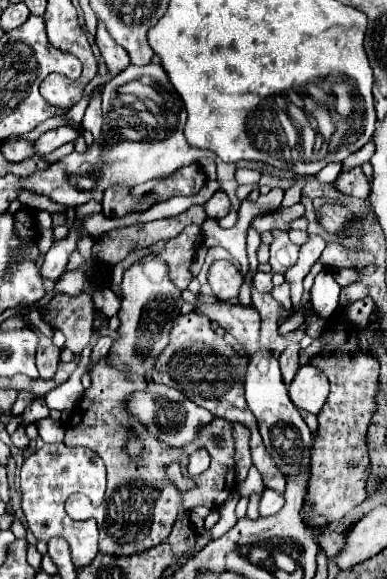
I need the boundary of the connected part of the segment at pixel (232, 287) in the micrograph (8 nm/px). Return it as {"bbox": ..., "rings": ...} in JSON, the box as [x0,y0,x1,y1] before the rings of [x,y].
{"bbox":[209,261,243,299],"rings":[[[215,261],[209,269],[209,285],[217,299],[237,299],[243,285],[241,271],[231,261]]]}

